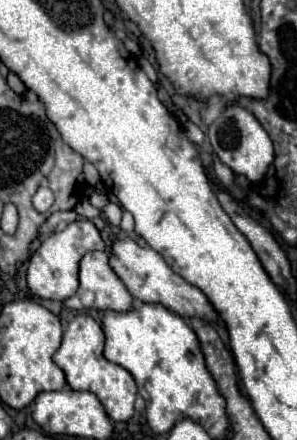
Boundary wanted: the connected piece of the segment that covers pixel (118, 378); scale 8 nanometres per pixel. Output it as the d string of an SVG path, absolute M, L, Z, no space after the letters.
M78 314L70 320L68 328L64 330L62 346L54 354L54 362L64 370L66 382L72 390L88 390L98 396L102 406L106 408L112 420L130 420L134 414L134 400L136 400L136 382L128 370L118 364L112 364L104 358L104 332L102 326L90 314Z

